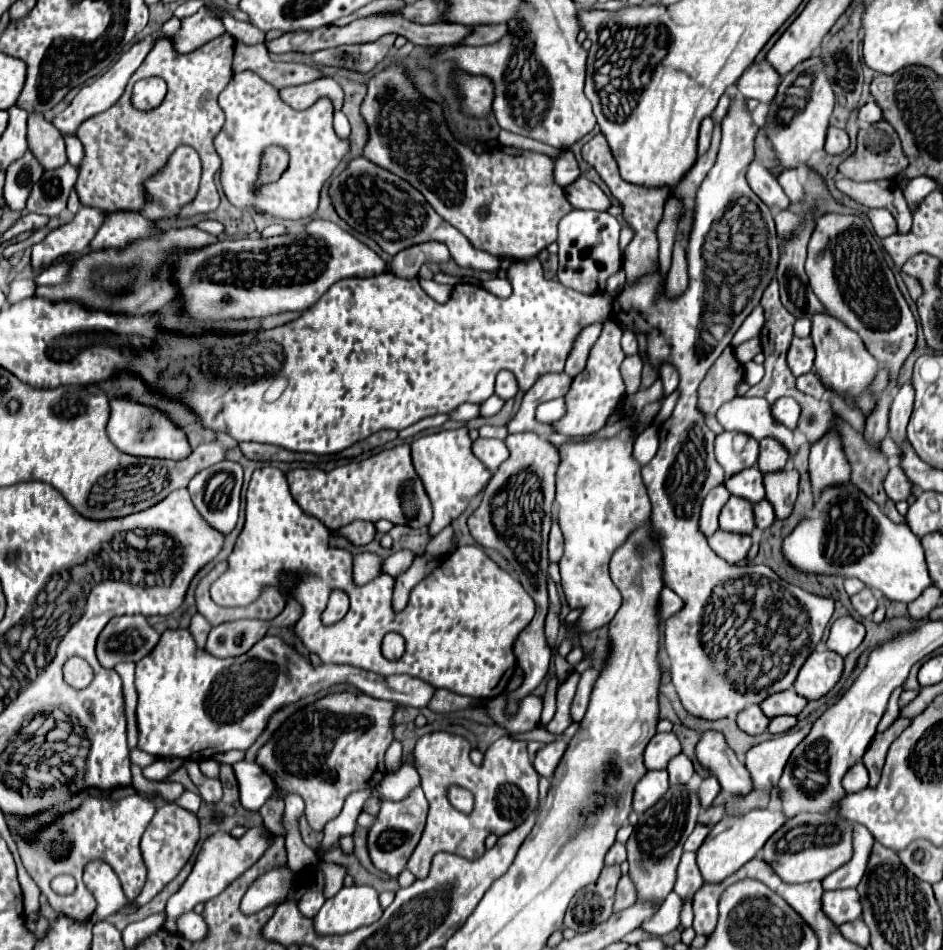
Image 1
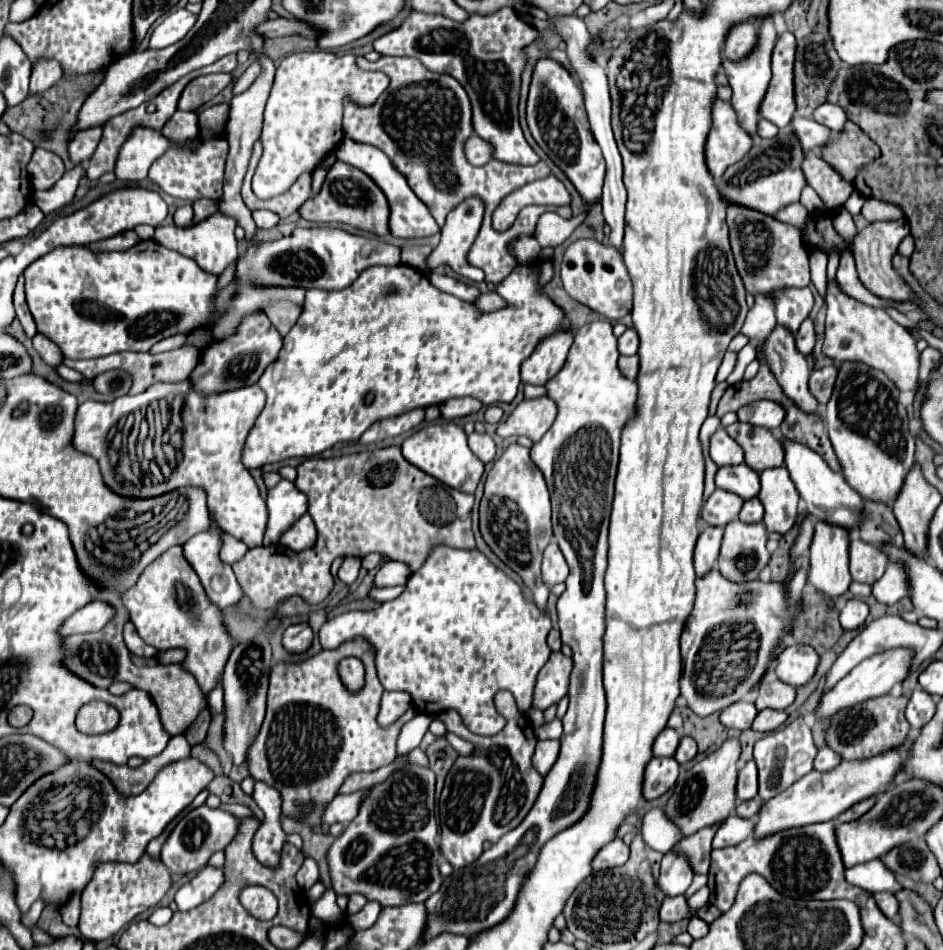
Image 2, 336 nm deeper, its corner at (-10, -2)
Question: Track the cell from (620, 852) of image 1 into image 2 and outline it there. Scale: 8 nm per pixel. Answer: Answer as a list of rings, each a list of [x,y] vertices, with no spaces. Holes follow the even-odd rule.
[[[614,839],[596,853],[592,861],[592,869],[600,871],[600,869],[610,869],[610,867],[620,867],[628,859],[628,853],[630,853],[628,845],[622,839]]]

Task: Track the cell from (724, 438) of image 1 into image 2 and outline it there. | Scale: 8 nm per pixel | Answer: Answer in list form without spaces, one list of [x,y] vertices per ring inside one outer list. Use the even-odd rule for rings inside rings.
[[[720,427],[712,437],[710,437],[710,459],[718,465],[740,465],[744,463],[744,451],[740,449],[740,445],[726,435],[726,431]]]

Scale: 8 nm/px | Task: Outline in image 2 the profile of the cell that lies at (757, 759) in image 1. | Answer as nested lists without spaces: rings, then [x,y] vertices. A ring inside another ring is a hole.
[[[894,647],[882,653],[876,653],[874,657],[868,657],[866,661],[858,663],[844,679],[838,681],[838,685],[824,695],[820,711],[816,713],[816,719],[830,719],[836,711],[840,711],[842,707],[852,707],[856,703],[862,703],[866,699],[872,697],[880,697],[886,695],[896,683],[902,683],[912,667],[912,659],[914,659],[914,651],[906,649],[906,647]]]

